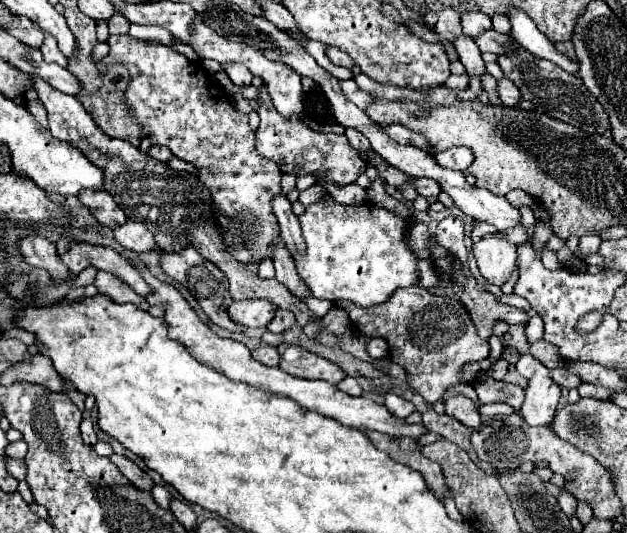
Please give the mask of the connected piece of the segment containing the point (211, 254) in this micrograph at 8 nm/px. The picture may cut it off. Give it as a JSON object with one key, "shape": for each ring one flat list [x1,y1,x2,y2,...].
{"shape":[[32,75,36,93,40,101,44,103,48,111,50,121,50,133,82,151,94,165,102,167,104,171,104,189,114,197,118,207,126,213,128,219,134,219,138,223,144,223,152,235,156,245,162,251,180,251,182,245,190,243,194,245,208,261,212,261,220,271,226,275,230,283,230,295,232,299,266,299,280,309,288,309,298,319,298,325,304,327,308,323,318,323,320,319,314,317,306,303,302,303,298,297,294,297,284,285,280,285,276,279,258,279,254,273,248,271,246,265,238,263,236,259,230,259,224,243,222,243,222,231,214,227,214,207,210,203,210,191,198,183,198,177,184,171,172,171,166,163,152,159,150,155,140,153,132,143,110,139,108,135,102,135,98,127,94,127,94,121,90,115,86,115,82,103,74,95,66,95,60,91,54,91,50,85,46,85,44,79,38,79]]}

